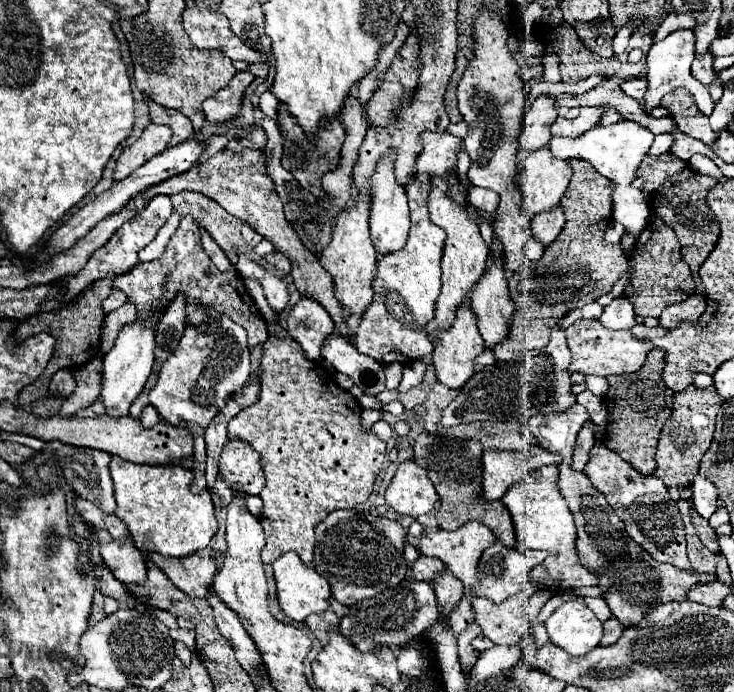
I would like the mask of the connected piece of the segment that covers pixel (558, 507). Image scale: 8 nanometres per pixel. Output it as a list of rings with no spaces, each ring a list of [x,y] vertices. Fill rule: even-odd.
[[[543,466],[537,472],[533,472],[529,478],[513,484],[507,490],[507,494],[503,496],[503,502],[513,516],[519,544],[533,548],[533,550],[547,550],[551,556],[555,556],[555,558],[547,558],[547,562],[543,562],[535,570],[535,574],[539,574],[539,576],[533,576],[535,584],[539,584],[541,588],[547,588],[547,590],[553,590],[553,582],[561,590],[597,586],[597,574],[591,572],[589,568],[585,568],[579,560],[577,544],[575,544],[577,530],[575,530],[573,514],[559,492],[557,478],[559,478],[557,466]],[[563,572],[567,572],[565,578],[563,578]]]

